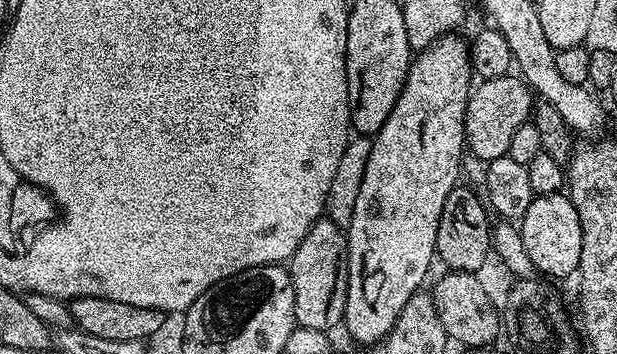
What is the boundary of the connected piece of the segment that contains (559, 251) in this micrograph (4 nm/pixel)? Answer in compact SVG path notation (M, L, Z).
M567 195L535 196L530 210L518 221L522 243L541 277L568 276L577 271L582 258L582 222Z

